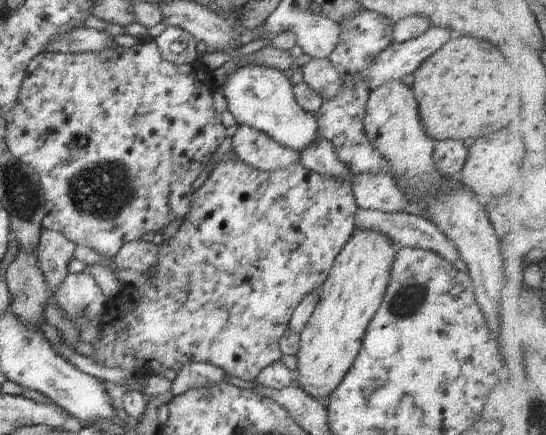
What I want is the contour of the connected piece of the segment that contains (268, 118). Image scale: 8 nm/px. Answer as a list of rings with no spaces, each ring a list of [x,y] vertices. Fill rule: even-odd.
[[[264,65],[240,66],[228,75],[221,87],[227,110],[234,116],[238,125],[248,125],[268,134],[270,138],[297,153],[311,145],[318,137],[314,115],[298,106],[293,95],[293,84],[282,71]]]

